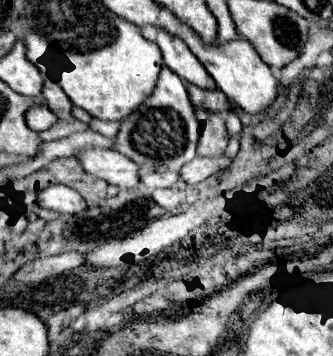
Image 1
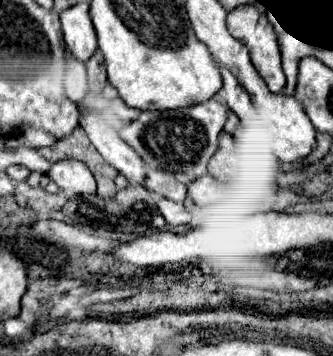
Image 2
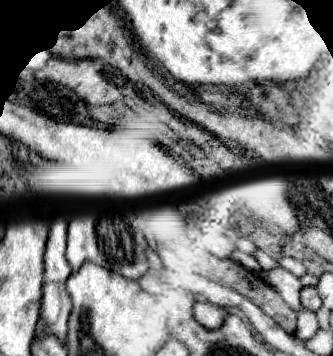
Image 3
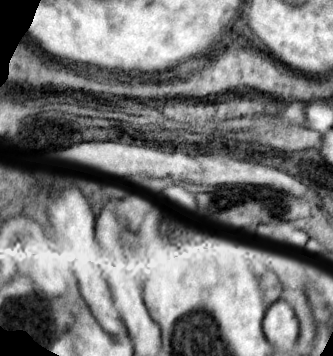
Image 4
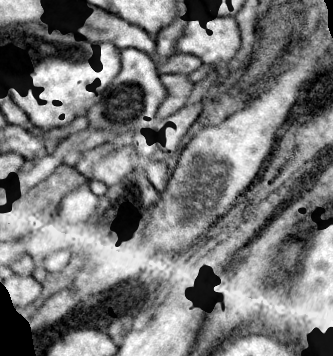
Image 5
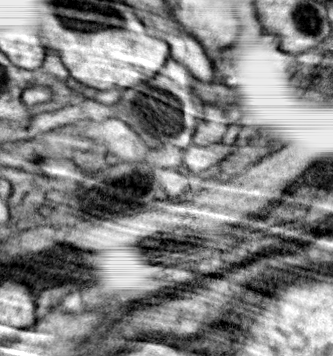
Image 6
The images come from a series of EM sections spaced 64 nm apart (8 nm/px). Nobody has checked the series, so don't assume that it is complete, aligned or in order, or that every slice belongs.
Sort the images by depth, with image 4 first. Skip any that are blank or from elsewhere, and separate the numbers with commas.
4, 2, 1, 6, 3, 5

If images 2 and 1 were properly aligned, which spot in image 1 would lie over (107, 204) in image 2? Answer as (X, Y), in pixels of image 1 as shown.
(99, 217)

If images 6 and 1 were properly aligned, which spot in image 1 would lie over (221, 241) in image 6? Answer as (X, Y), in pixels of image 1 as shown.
(218, 256)

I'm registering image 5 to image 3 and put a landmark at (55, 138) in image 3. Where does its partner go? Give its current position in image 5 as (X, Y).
(290, 85)

